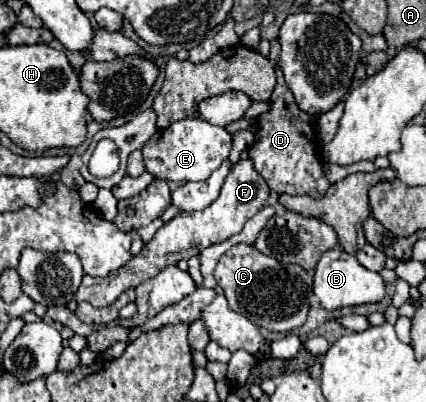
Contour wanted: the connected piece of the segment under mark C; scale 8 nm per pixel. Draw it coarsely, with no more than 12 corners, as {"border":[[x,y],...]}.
{"border":[[228,249],[214,271],[232,311],[286,333],[304,325],[312,273]]}

